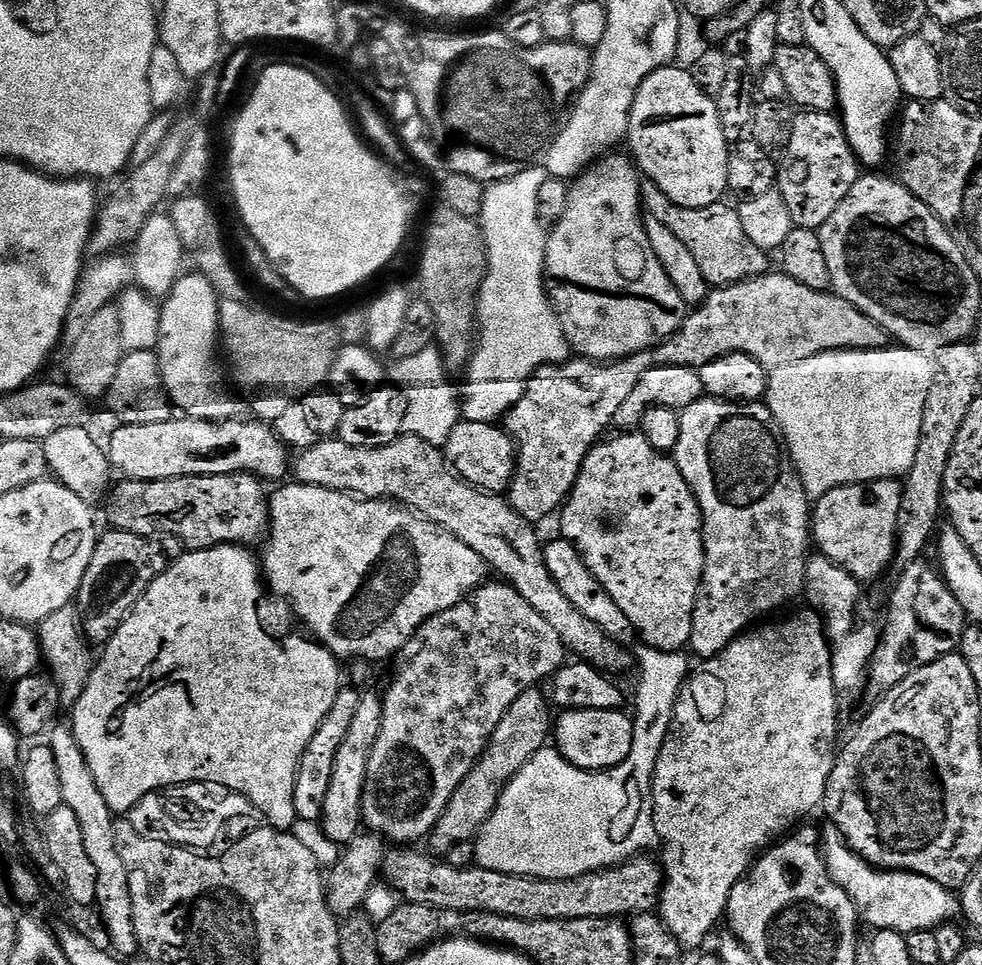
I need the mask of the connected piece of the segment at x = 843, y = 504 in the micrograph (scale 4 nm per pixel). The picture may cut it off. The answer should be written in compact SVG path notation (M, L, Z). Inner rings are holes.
M899 479L873 480L871 484L847 484L844 488L835 488L815 501L810 516L810 536L818 547L819 555L830 558L838 566L861 582L876 580L893 563L893 559L884 556L884 532L892 532L892 524L899 528L900 514L904 510L904 484Z

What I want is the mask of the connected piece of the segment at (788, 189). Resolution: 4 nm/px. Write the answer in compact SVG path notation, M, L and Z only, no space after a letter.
M797 111L792 117L790 142L782 153L782 159L778 164L778 191L790 210L793 225L797 228L820 229L826 222L826 218L830 218L830 214L838 210L846 194L850 194L854 182L862 175L862 165L856 159L854 150L846 138L844 125L832 112Z

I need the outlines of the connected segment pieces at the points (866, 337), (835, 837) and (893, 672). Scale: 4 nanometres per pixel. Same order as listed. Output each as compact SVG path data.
M785 274L772 275L756 276L753 280L744 280L741 284L720 286L709 291L707 301L699 305L687 317L684 325L669 340L663 340L655 348L649 348L647 352L638 352L635 356L605 364L585 362L580 367L580 389L588 388L588 392L592 392L591 399L592 404L596 404L596 416L604 416L612 420L614 414L618 414L618 406L622 406L622 402L630 398L630 390L638 386L640 379L651 368L699 370L710 362L741 352L754 358L765 368L775 370L788 368L792 364L802 362L806 358L814 358L823 352L842 352L846 348L872 352L875 348L889 347L890 337L887 330L878 322L871 320L865 312L860 312L853 304L843 300L841 296L828 290L819 292L810 289L809 286L804 286Z
M828 822L825 823L825 828L822 828L821 831L821 839L822 839L822 855L824 857L825 864L828 868L828 872L831 875L831 880L836 884L842 886L843 889L847 890L847 894L853 901L855 901L857 906L857 911L861 914L861 917L873 927L873 929L876 929L877 931L893 931L897 932L900 935L907 936L912 933L915 933L917 931L924 931L924 930L933 930L935 931L940 926L946 924L946 923L953 923L957 918L955 917L958 915L958 917L961 915L962 909L962 903L958 898L955 898L957 896L951 889L948 889L945 887L944 884L938 883L934 881L933 879L926 878L924 875L918 875L914 872L902 872L902 871L894 871L892 869L877 869L873 867L872 864L870 864L867 860L864 860L860 855L858 855L855 851L853 851L852 848L848 846L848 844L845 842L845 836L841 834L841 831L838 830L838 828L835 826L835 824Z
M921 558L907 565L901 571L903 574L892 594L891 620L883 627L877 652L869 667L868 688L869 690L871 688L876 696L883 695L894 686L900 685L922 666L928 666L940 658L953 655L959 647L959 642L943 636L936 628L925 624L924 618L928 618L926 608L932 608L930 604L934 602L930 600L930 596L920 594L918 588L934 586L934 594L936 594L936 590L938 588L942 590L942 586L947 582L935 565L932 566L926 561L927 559Z

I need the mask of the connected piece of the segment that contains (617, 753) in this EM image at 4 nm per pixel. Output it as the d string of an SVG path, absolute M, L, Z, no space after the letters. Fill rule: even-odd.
M614 709L561 711L554 720L555 747L563 759L587 772L605 772L607 768L616 768L632 749L634 720L626 713L627 711Z

